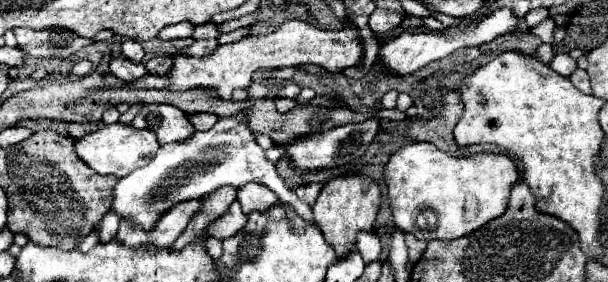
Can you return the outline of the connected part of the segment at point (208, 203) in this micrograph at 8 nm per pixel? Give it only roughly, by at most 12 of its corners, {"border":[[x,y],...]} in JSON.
{"border":[[224,186],[200,198],[200,210],[172,248],[184,248],[236,200],[238,188]]}

